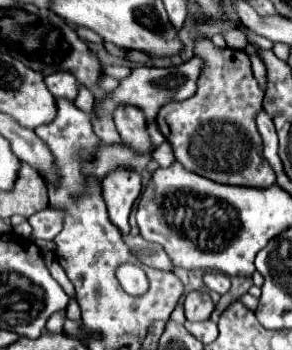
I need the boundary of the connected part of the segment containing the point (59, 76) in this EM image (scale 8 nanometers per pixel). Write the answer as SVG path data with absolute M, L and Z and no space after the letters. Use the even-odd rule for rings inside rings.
M57 71L57 73L51 73L45 77L45 83L49 87L49 91L55 95L55 97L67 97L67 99L75 99L77 97L77 79L67 73L67 71Z

